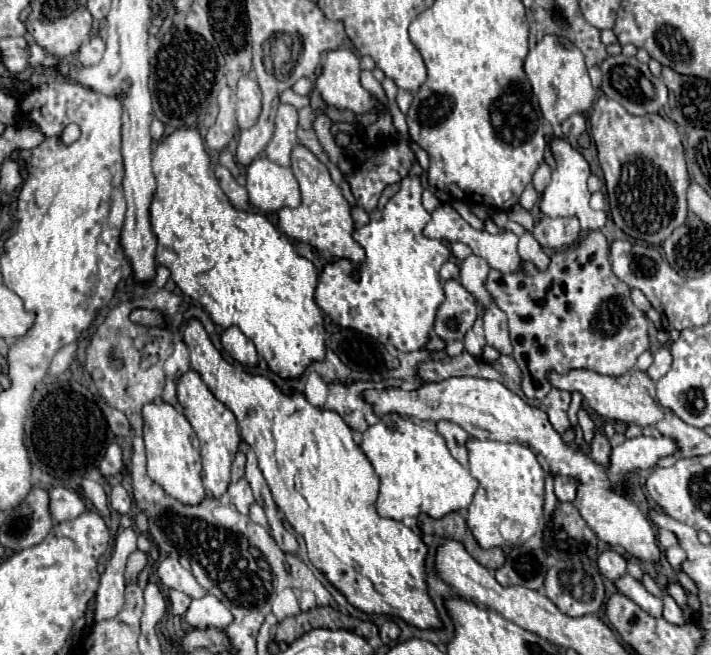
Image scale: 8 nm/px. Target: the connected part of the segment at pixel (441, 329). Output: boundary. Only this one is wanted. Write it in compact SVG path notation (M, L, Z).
M444 281L446 299L438 309L434 331L444 341L460 341L474 325L478 315L478 303L458 281Z

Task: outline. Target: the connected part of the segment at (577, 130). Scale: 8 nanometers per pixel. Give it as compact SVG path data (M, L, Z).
M572 115L568 117L564 123L562 123L562 135L572 139L572 137L578 137L580 133L586 131L586 121L582 115Z

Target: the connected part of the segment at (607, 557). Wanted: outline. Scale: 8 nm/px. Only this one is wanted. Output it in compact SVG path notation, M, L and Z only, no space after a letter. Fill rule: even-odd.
M604 549L598 557L598 567L600 567L602 575L606 579L610 579L612 583L626 575L626 559L622 555L618 555L616 551L606 551Z

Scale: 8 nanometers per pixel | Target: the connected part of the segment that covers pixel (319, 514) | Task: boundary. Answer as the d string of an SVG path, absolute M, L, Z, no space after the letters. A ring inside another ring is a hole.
M192 319L184 329L184 341L190 349L192 369L198 371L210 391L220 399L238 419L240 435L250 445L258 457L258 465L264 473L266 483L270 485L272 497L278 509L284 513L286 521L294 527L298 535L304 537L310 563L326 575L326 579L348 599L350 605L364 613L400 617L408 625L418 629L442 629L442 619L438 609L428 595L426 583L426 543L404 523L380 517L376 513L376 497L380 479L374 473L372 463L364 451L354 443L350 427L334 411L312 407L304 395L294 393L286 397L278 387L262 377L250 375L246 371L234 369L228 361L222 359L220 351L208 339L204 327Z

